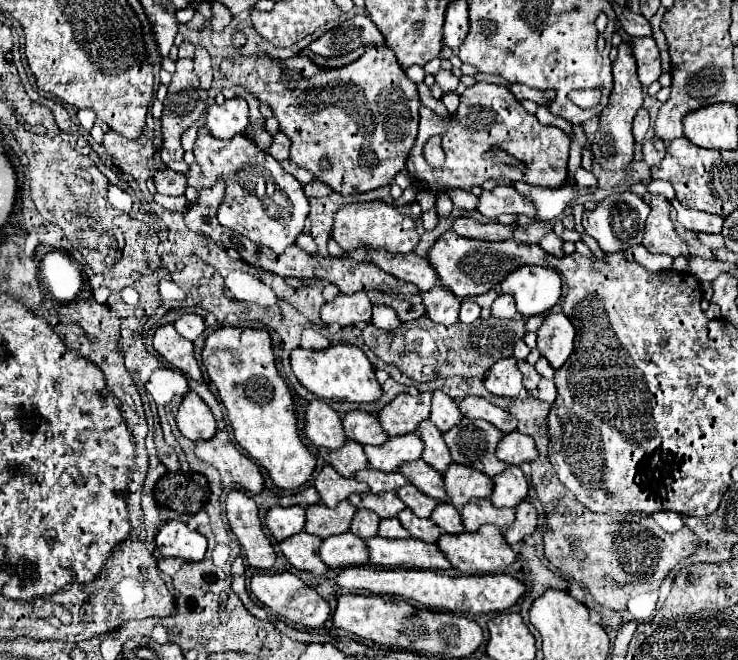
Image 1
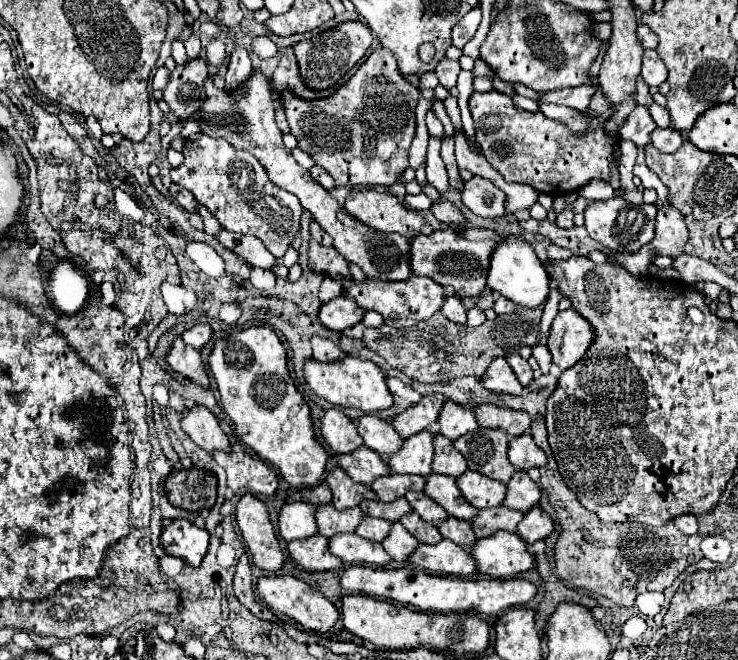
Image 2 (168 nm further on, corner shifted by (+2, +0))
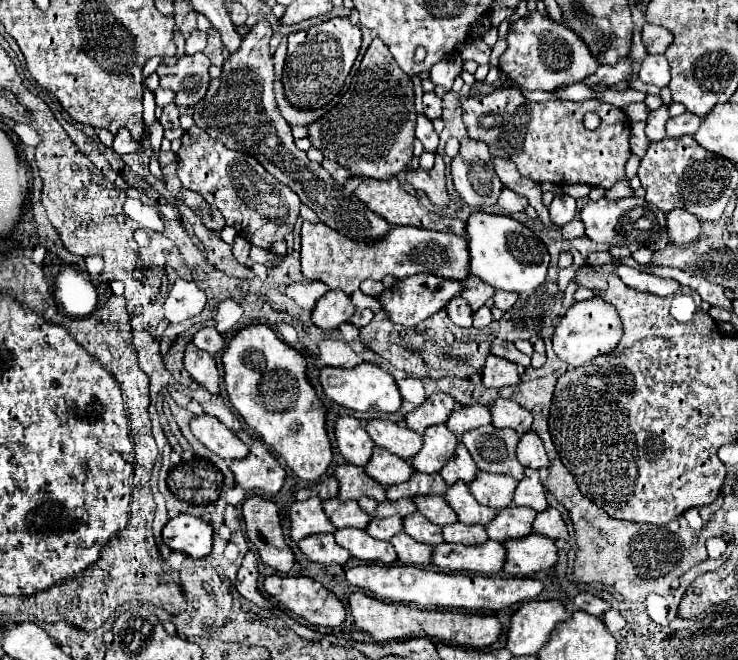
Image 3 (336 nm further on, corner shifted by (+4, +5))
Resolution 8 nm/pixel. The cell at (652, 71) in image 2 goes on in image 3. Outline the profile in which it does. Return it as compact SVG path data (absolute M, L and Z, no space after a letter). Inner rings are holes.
M647 54L647 58L641 64L639 78L645 84L655 84L657 88L663 88L669 84L669 64L663 54Z

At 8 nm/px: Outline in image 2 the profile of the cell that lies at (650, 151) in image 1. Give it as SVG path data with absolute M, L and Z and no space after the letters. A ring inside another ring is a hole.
M671 127L669 129L657 129L651 135L651 143L663 153L675 153L685 143L685 139L687 139L685 133L671 129Z

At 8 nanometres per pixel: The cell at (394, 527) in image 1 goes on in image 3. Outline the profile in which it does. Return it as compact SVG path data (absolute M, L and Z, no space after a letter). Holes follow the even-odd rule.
M399 532L389 540L399 556L399 562L403 564L413 564L413 566L421 566L421 564L429 564L431 562L431 552L433 546L421 544L417 540L413 540L409 534Z

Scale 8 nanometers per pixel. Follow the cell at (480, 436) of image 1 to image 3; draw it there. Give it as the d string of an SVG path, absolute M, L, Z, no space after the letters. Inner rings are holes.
M489 424L465 432L461 436L461 442L469 450L479 470L507 474L515 480L523 478L523 466L515 458L515 446L519 442L519 436L513 430L495 428Z

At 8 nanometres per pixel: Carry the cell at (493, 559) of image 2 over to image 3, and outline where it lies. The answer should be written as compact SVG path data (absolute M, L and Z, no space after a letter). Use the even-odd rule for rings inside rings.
M529 534L503 542L505 564L503 572L511 576L529 576L539 570L547 570L557 562L557 548L551 538Z

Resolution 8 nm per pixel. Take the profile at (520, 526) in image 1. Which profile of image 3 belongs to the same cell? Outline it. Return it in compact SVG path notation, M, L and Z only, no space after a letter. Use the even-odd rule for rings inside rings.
M547 508L545 512L537 514L537 518L533 520L533 532L553 538L553 540L567 538L567 526L555 508Z

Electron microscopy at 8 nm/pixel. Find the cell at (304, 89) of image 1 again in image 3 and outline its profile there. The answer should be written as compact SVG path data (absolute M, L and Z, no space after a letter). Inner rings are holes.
M373 38L341 102L307 126L309 140L325 158L345 166L353 176L389 180L405 170L413 158L417 118L413 100L411 78L397 66L385 42Z

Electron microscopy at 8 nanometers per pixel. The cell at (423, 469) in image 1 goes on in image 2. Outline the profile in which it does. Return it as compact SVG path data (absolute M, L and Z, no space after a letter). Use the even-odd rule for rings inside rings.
M433 473L433 475L425 477L425 479L427 479L425 495L435 499L451 517L471 521L479 513L479 509L471 507L471 503L467 503L463 499L463 495L459 493L455 477L443 477L443 475Z

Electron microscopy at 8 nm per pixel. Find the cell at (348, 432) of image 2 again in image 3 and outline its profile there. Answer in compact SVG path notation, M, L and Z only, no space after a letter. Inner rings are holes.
M339 416L335 420L335 442L341 456L355 466L365 466L375 446L361 422L353 416Z

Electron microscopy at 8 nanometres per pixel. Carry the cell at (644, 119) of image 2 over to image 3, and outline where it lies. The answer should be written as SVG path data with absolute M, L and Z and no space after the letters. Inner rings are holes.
M661 106L657 110L651 110L649 112L649 118L647 118L647 128L645 128L645 134L649 140L663 140L665 138L665 122L669 120L669 114L667 114L667 108Z

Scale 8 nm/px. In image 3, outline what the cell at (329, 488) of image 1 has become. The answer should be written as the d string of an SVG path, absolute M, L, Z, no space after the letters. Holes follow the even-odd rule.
M341 464L335 470L335 478L339 482L339 500L357 500L361 496L369 496L373 500L385 500L385 488L371 480L361 468L353 464Z

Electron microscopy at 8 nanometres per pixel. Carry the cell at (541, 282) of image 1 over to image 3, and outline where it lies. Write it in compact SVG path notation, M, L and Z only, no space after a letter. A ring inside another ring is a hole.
M477 212L467 220L467 242L471 254L471 274L481 278L495 290L531 292L543 284L549 266L549 252L545 244L521 222L509 216Z

